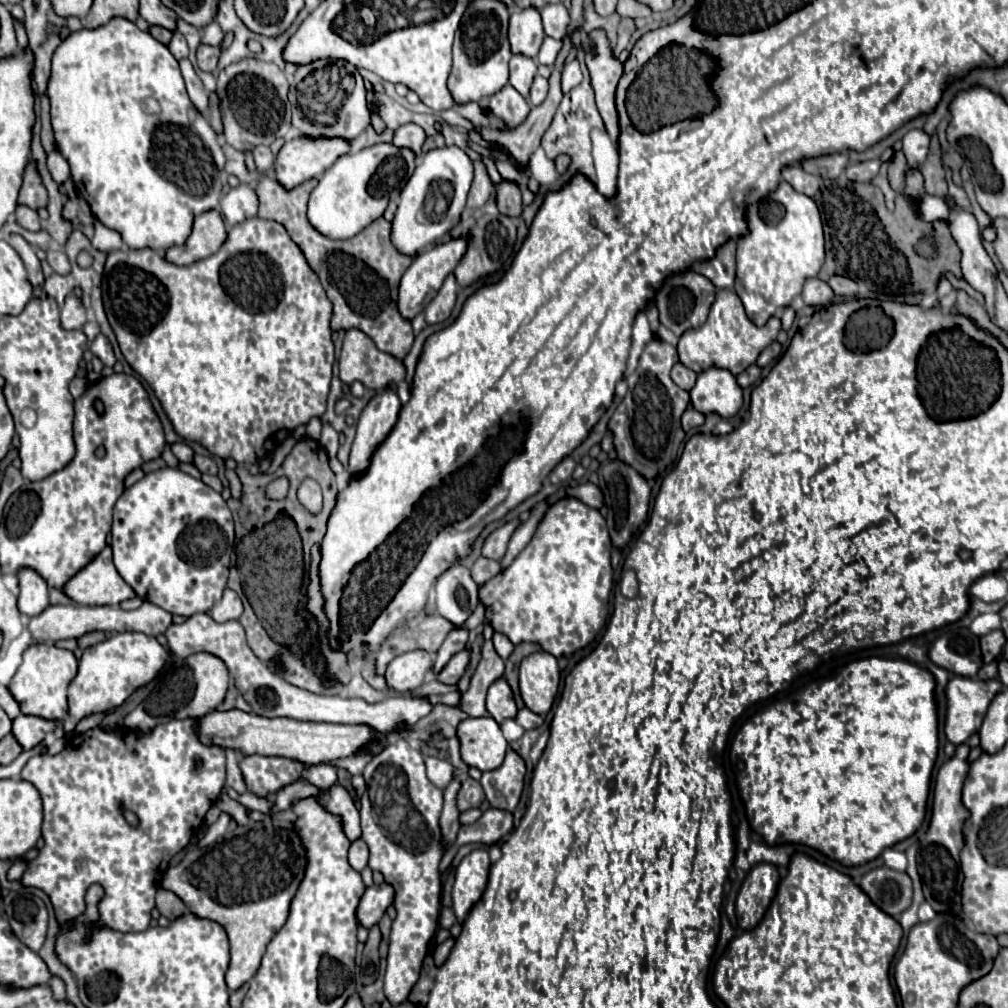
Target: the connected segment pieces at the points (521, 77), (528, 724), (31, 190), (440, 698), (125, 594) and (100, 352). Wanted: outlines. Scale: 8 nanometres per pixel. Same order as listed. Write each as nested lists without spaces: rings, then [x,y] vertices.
[[[513,55],[509,61],[509,83],[525,97],[529,99],[529,87],[533,83],[533,77],[537,73],[535,63],[529,57],[523,55]]]
[[[521,709],[515,717],[515,721],[523,727],[523,729],[537,729],[543,725],[543,717],[541,715],[535,715],[533,711],[529,709]]]
[[[29,161],[25,167],[23,187],[19,191],[19,205],[27,205],[31,209],[41,209],[41,207],[47,207],[47,203],[49,203],[49,195],[43,185],[37,163]]]
[[[453,691],[453,693],[447,693],[447,695],[429,695],[431,703],[437,705],[437,703],[445,703],[445,705],[459,705],[459,691]]]
[[[109,545],[81,569],[63,591],[79,605],[119,605],[135,597],[133,587],[129,587],[115,569]]]
[[[97,335],[95,337],[95,341],[91,343],[91,353],[95,355],[95,357],[99,357],[101,361],[103,361],[103,365],[109,365],[109,367],[113,367],[115,365],[115,353],[113,353],[113,347],[111,347],[111,343],[107,341],[107,337],[105,335]]]

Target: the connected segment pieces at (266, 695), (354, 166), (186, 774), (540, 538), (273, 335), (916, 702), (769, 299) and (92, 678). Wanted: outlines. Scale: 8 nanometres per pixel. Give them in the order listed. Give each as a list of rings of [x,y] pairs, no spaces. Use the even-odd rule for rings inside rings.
[[[195,613],[181,625],[171,625],[165,631],[165,637],[169,641],[169,649],[177,657],[189,657],[193,653],[205,651],[215,657],[219,657],[229,673],[235,679],[235,687],[239,693],[249,701],[253,713],[263,717],[291,717],[297,721],[325,721],[325,723],[351,723],[351,725],[369,725],[375,731],[389,733],[397,725],[415,725],[421,717],[431,713],[431,703],[423,697],[397,693],[395,697],[367,703],[365,699],[345,699],[339,695],[327,697],[327,695],[315,695],[309,691],[303,691],[291,683],[287,683],[283,677],[273,673],[247,645],[245,641],[245,629],[239,621],[227,621],[227,623],[215,623],[209,613]]]
[[[377,143],[353,155],[341,155],[319,179],[309,197],[309,223],[331,239],[349,239],[361,233],[377,217],[383,217],[389,205],[389,189],[401,195],[405,181],[415,171],[415,153],[397,149],[393,143]]]
[[[183,719],[183,721],[169,721],[169,723],[163,723],[163,725],[157,725],[151,733],[129,733],[127,729],[119,729],[119,731],[105,731],[105,729],[91,729],[83,735],[77,735],[77,737],[71,737],[69,743],[65,745],[65,749],[59,753],[59,755],[35,755],[27,761],[27,765],[23,767],[21,771],[21,779],[23,781],[29,781],[31,785],[35,785],[35,789],[39,791],[41,795],[41,801],[43,801],[43,839],[45,839],[45,845],[43,849],[39,851],[39,855],[29,863],[27,871],[23,873],[21,877],[21,883],[27,885],[27,887],[37,887],[37,889],[43,889],[53,907],[55,907],[55,915],[57,915],[57,921],[59,925],[67,923],[67,921],[73,921],[77,915],[81,915],[85,911],[85,891],[91,883],[99,883],[103,889],[105,889],[105,897],[99,901],[99,913],[101,913],[101,919],[99,919],[99,925],[103,927],[109,927],[113,931],[145,931],[151,923],[151,911],[155,907],[155,891],[169,867],[169,861],[175,853],[179,853],[181,849],[185,849],[189,845],[189,841],[197,835],[197,831],[203,827],[203,817],[205,813],[209,811],[209,807],[217,801],[217,797],[221,795],[221,789],[225,785],[225,751],[221,747],[207,747],[203,745],[199,739],[197,739],[197,733],[193,729],[193,721],[191,719]],[[195,757],[199,757],[203,761],[201,769],[195,771]],[[123,809],[131,809],[137,817],[139,817],[139,827],[131,827],[125,817],[123,817]]]
[[[563,497],[547,509],[533,539],[513,563],[479,587],[479,601],[485,605],[485,621],[489,621],[495,631],[507,635],[513,645],[523,641],[537,643],[543,651],[553,653],[553,657],[563,657],[595,641],[609,615],[611,587],[611,541],[603,515],[575,497]]]
[[[253,217],[235,225],[235,229],[231,229],[229,233],[235,233],[237,237],[229,237],[229,241],[225,241],[215,255],[195,261],[187,267],[169,263],[165,255],[155,249],[119,249],[109,253],[103,275],[103,303],[115,337],[119,337],[119,347],[127,363],[153,387],[175,431],[187,441],[201,443],[215,455],[223,453],[219,455],[223,459],[235,459],[239,465],[253,465],[259,463],[265,455],[271,455],[299,425],[307,425],[313,417],[321,417],[325,413],[329,383],[333,376],[332,368],[336,361],[335,347],[329,329],[331,301],[327,299],[319,283],[319,277],[307,265],[305,255],[293,243],[293,239],[281,223]]]
[[[861,659],[845,665],[835,677],[811,683],[809,687],[789,695],[783,701],[771,703],[761,713],[753,715],[733,737],[729,745],[729,755],[725,757],[725,763],[721,765],[725,769],[725,781],[729,789],[731,807],[737,813],[737,807],[747,815],[751,831],[763,837],[763,841],[771,847],[785,843],[799,843],[807,845],[811,849],[821,851],[829,859],[835,859],[847,867],[851,865],[863,865],[867,861],[873,861],[879,857],[887,847],[911,837],[919,825],[925,819],[925,807],[927,807],[927,795],[929,795],[929,781],[933,763],[937,757],[937,709],[933,699],[935,679],[929,671],[921,669],[919,665],[905,661],[905,659]]]
[[[785,179],[779,181],[777,189],[771,191],[765,199],[747,207],[745,221],[749,227],[747,235],[737,239],[737,279],[735,279],[735,293],[739,295],[747,317],[757,325],[763,327],[771,315],[779,307],[787,307],[793,297],[801,295],[803,283],[809,277],[817,277],[825,261],[825,247],[823,247],[823,221],[817,203],[803,193],[797,193]]]
[[[135,631],[117,633],[93,647],[87,647],[83,651],[83,657],[79,659],[79,673],[69,685],[69,713],[63,721],[65,733],[71,733],[83,717],[107,713],[123,705],[133,691],[145,687],[157,677],[165,661],[167,651],[159,645],[159,641],[155,637]]]

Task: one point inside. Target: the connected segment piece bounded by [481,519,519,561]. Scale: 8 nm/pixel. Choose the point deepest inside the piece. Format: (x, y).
(495, 545)

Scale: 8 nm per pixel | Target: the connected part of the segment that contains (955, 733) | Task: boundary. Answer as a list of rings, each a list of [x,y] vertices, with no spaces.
[[[953,675],[945,687],[947,715],[945,735],[953,745],[965,743],[971,733],[981,727],[991,699],[1001,691],[999,679],[977,681],[971,677]]]

